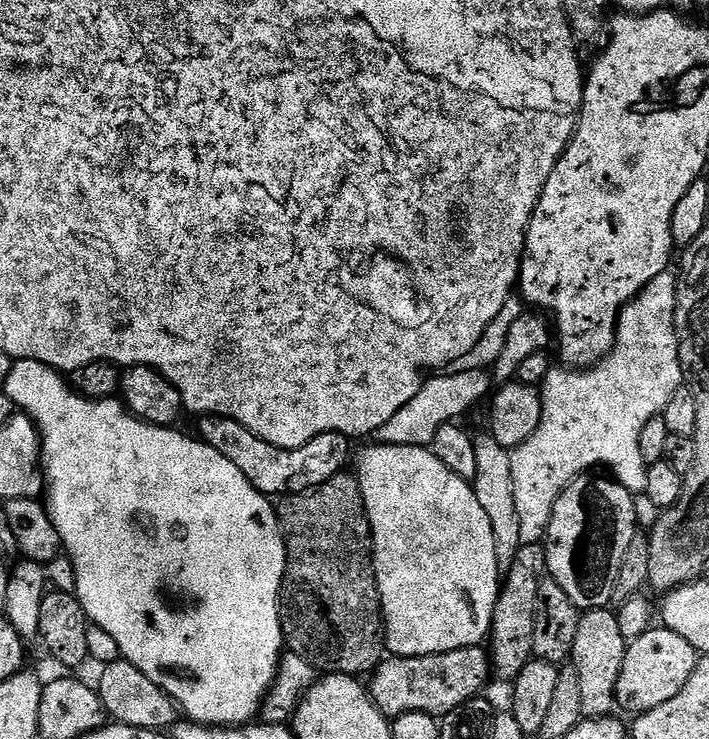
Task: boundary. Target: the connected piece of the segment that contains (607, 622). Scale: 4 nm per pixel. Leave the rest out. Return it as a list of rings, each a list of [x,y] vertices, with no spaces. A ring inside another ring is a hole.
[[[611,607],[589,608],[581,615],[570,664],[578,670],[578,679],[582,681],[583,719],[603,720],[615,713],[612,711],[617,711],[618,674],[622,674],[622,662],[628,645],[629,641],[622,638],[622,629],[618,627],[616,612]]]

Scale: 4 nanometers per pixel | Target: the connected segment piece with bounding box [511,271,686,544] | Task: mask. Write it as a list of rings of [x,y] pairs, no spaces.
[[[671,271],[658,274],[658,278],[654,278],[654,282],[650,282],[645,286],[644,291],[640,292],[630,301],[630,303],[620,312],[620,321],[616,324],[616,344],[612,347],[612,353],[605,358],[600,364],[595,364],[593,368],[583,370],[573,370],[567,366],[552,366],[546,378],[538,388],[540,401],[542,402],[542,422],[538,424],[538,430],[526,438],[526,442],[522,442],[522,446],[511,449],[513,464],[513,482],[514,482],[514,499],[517,503],[519,525],[521,526],[521,542],[522,544],[539,544],[547,537],[548,523],[552,517],[552,508],[558,502],[561,492],[568,487],[572,481],[577,480],[579,476],[591,473],[601,464],[623,488],[627,488],[633,494],[643,494],[646,490],[646,474],[648,473],[648,465],[644,463],[642,458],[642,449],[638,447],[638,438],[642,434],[642,426],[646,426],[646,422],[650,422],[650,418],[661,415],[663,413],[666,402],[670,402],[670,398],[674,398],[674,394],[679,392],[686,380],[684,367],[680,365],[680,335],[676,333],[676,285],[677,277]]]

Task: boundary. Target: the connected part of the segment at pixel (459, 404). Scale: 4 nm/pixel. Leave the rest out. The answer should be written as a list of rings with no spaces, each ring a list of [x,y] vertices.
[[[466,370],[462,374],[445,371],[443,374],[429,375],[418,394],[414,394],[414,398],[410,398],[410,402],[406,402],[406,406],[402,406],[402,410],[398,410],[398,414],[394,414],[390,422],[386,422],[386,426],[376,431],[375,443],[428,448],[434,442],[434,434],[438,434],[442,426],[459,421],[459,416],[464,416],[471,408],[478,407],[484,399],[485,403],[493,388],[494,376],[488,370]]]

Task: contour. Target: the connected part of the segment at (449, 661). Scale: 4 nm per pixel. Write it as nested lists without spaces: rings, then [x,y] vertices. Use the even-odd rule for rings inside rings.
[[[480,646],[459,648],[429,656],[398,656],[385,659],[380,667],[371,673],[370,695],[378,711],[389,718],[402,716],[407,712],[421,712],[435,718],[442,718],[450,710],[462,706],[462,702],[477,699],[483,693],[480,691],[488,684],[488,676],[490,680],[490,656]]]

